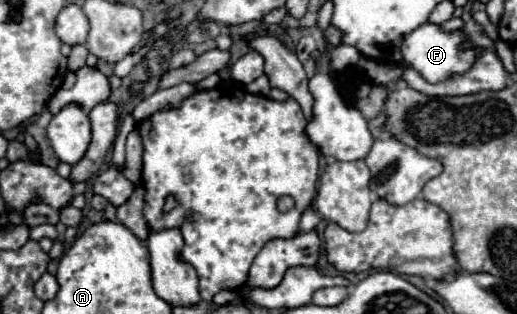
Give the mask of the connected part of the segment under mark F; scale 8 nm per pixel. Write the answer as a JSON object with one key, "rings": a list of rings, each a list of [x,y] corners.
{"rings":[[[423,23],[421,27],[417,27],[417,31],[411,31],[403,43],[401,43],[401,55],[403,61],[417,69],[429,83],[437,83],[441,79],[447,79],[449,75],[467,71],[473,65],[475,55],[481,51],[481,47],[473,47],[467,51],[459,51],[459,45],[465,41],[465,35],[459,31],[453,33],[443,33],[439,29],[439,25],[431,25],[431,23]]]}

